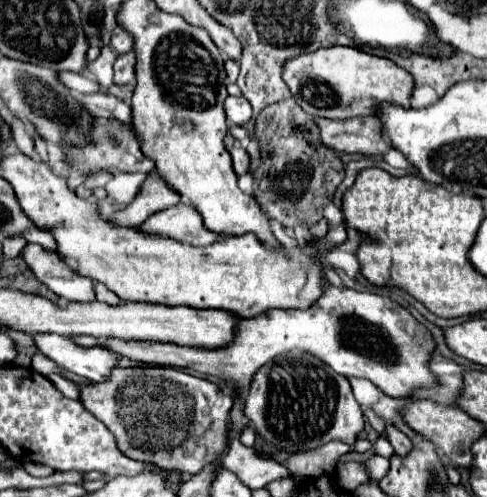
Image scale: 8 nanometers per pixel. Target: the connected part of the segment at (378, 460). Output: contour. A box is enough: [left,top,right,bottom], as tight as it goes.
[365,455,389,481]

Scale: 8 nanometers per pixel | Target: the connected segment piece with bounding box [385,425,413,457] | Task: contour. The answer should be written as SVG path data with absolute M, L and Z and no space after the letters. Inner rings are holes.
M387 425L387 427L385 427L385 433L387 433L387 439L389 439L389 443L393 445L395 453L397 453L399 457L407 457L407 455L409 455L409 451L413 449L411 439L409 439L407 435L403 435L399 429L391 427L391 425Z

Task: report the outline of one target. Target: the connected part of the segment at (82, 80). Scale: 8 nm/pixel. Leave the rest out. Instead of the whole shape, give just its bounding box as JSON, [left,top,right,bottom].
[57,73,101,93]

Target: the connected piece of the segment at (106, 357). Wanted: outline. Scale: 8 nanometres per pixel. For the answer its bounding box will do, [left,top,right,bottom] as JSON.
[35,335,119,383]

